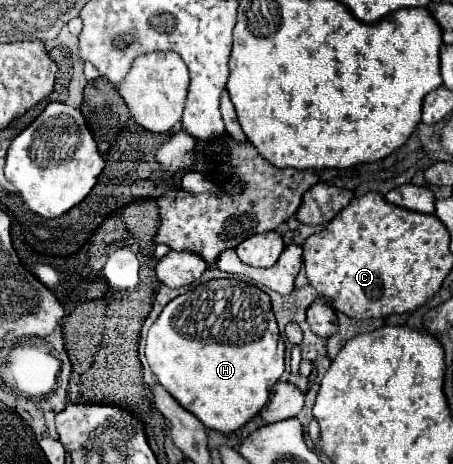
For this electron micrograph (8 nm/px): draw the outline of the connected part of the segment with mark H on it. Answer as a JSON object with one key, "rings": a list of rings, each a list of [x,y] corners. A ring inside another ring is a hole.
{"rings":[[[210,280],[194,286],[182,296],[186,302],[180,304],[180,296],[174,298],[148,330],[146,360],[164,390],[206,428],[222,434],[236,432],[262,410],[272,386],[284,372],[284,340],[278,332],[270,298],[254,284],[242,280]]]}

